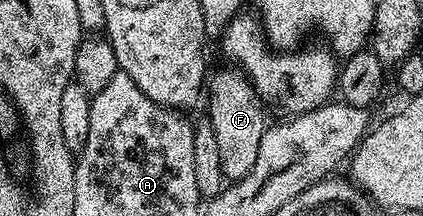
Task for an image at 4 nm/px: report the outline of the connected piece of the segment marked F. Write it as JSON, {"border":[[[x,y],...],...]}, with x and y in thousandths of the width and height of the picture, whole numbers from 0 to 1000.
{"border":[[[567,319],[551,329],[513,329],[492,352],[489,458],[494,440],[494,519],[489,546],[508,597],[508,639],[518,667],[518,727],[527,745],[527,801],[534,833],[558,838],[584,819],[603,764],[603,727],[612,713],[612,653],[622,653],[622,616],[631,583],[626,556],[629,481],[598,403],[589,352]]]}

